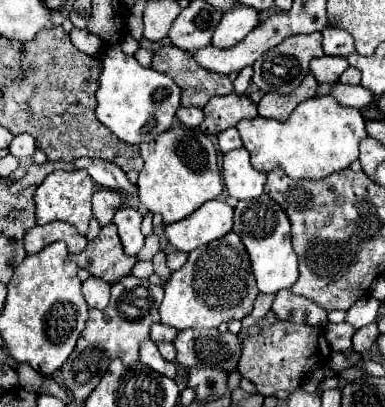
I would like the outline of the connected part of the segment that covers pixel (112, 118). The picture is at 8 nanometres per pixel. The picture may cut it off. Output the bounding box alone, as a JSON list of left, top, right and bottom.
[97,48,181,144]

